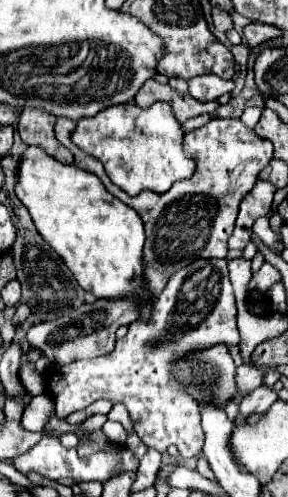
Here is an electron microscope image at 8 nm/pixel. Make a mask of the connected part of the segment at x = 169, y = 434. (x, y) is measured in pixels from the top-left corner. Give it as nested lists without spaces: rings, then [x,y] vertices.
[[[199,258],[183,268],[179,268],[167,282],[165,290],[155,300],[155,308],[149,320],[135,320],[129,326],[129,332],[125,338],[117,340],[117,346],[111,354],[99,356],[93,360],[77,360],[69,366],[65,366],[65,372],[59,372],[57,382],[49,380],[47,390],[55,402],[55,412],[59,418],[67,418],[69,414],[77,410],[85,410],[95,400],[111,400],[113,404],[123,402],[129,410],[129,416],[135,424],[137,436],[151,448],[165,452],[171,444],[179,448],[179,454],[187,460],[197,456],[203,450],[203,428],[199,418],[199,406],[197,402],[185,394],[183,384],[179,384],[171,368],[179,358],[189,354],[191,350],[207,348],[213,344],[241,344],[241,336],[237,330],[237,306],[233,288],[229,282],[229,270],[227,260],[215,260],[215,258]]]

